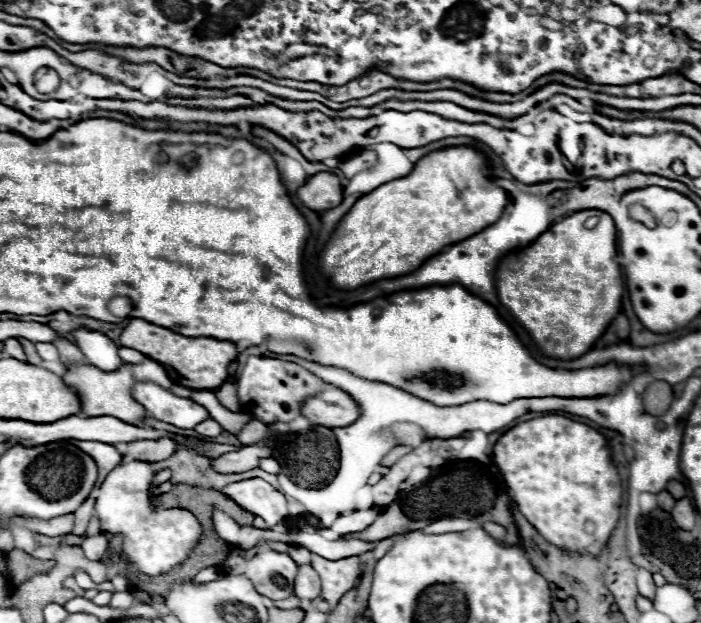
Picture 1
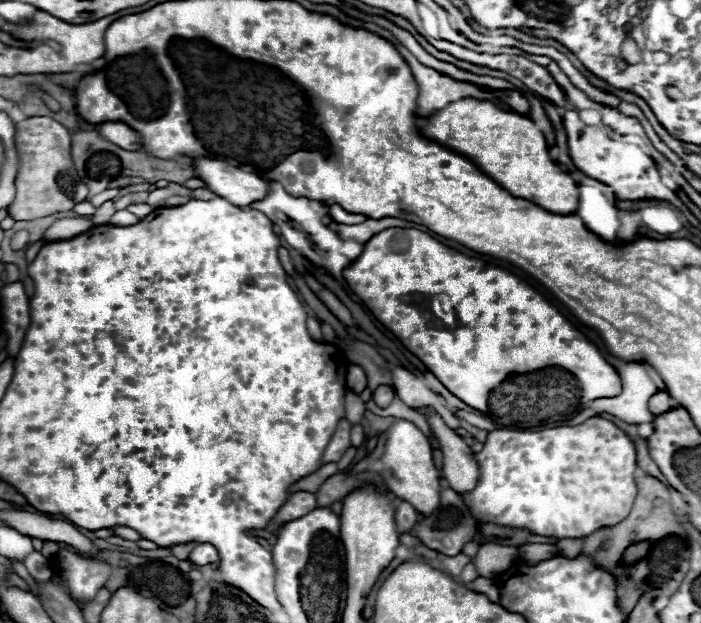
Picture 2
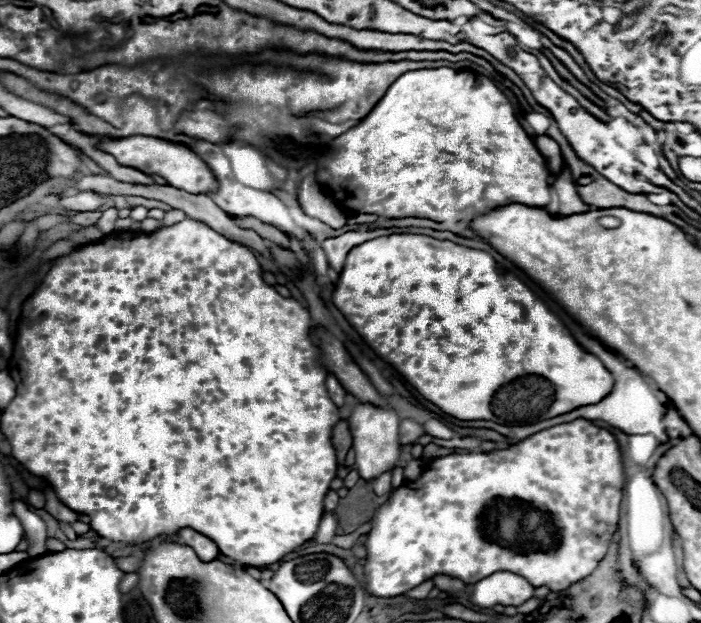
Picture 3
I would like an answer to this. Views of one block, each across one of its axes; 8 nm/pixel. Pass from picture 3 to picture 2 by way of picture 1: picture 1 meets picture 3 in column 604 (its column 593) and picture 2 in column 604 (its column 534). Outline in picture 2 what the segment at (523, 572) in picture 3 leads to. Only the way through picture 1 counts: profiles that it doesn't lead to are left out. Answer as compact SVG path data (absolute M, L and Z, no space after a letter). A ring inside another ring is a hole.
M592 416L586 422L578 424L578 426L560 426L560 428L550 428L550 430L542 430L542 432L516 432L516 430L494 430L488 434L482 452L478 452L474 456L474 460L478 462L480 468L480 478L478 484L474 486L474 490L470 492L460 492L462 502L466 504L466 508L470 510L472 518L478 524L496 524L502 528L524 528L536 536L548 536L548 538L586 538L590 534L594 534L600 528L606 526L614 526L618 522L622 522L634 504L636 498L636 480L634 480L634 472L636 472L636 450L634 444L630 442L630 438L626 438L626 434L622 434L622 430L612 424L610 420L604 420L600 416Z

